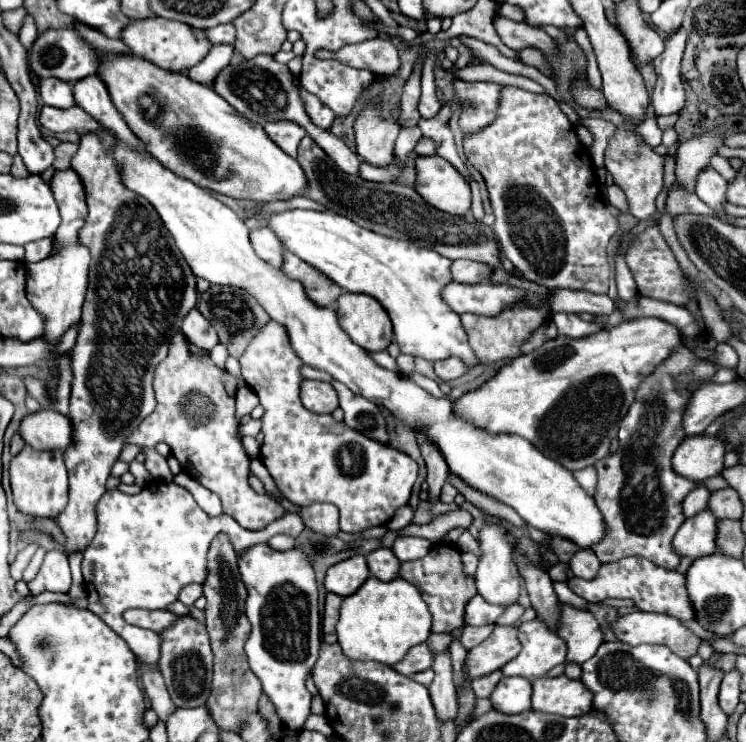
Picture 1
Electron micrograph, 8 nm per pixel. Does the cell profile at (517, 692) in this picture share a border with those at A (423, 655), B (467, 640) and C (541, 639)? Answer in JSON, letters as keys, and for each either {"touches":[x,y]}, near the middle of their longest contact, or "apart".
{"A":"apart","B":"apart","C":{"touches":[519,676]}}

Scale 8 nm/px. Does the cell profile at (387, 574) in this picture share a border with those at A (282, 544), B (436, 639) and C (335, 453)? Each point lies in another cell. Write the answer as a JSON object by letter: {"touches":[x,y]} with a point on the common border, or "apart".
{"A":"apart","B":"apart","C":"apart"}

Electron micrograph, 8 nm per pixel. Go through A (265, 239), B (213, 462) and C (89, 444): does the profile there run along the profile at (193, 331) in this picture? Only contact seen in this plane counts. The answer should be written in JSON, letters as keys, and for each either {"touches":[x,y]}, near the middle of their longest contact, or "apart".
{"A":"apart","B":{"touches":[185,337]},"C":{"touches":[185,317]}}

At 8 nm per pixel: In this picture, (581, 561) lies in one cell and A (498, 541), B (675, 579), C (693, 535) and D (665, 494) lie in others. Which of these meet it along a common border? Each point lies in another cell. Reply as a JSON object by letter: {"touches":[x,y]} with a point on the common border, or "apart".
{"A":"apart","B":{"touches":[588,578]},"C":"apart","D":{"touches":[596,555]}}

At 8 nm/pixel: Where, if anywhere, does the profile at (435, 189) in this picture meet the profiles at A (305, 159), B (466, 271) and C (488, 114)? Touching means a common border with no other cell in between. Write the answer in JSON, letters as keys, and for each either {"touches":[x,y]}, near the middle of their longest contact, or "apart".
{"A":{"touches":[435,206]},"B":"apart","C":"apart"}

